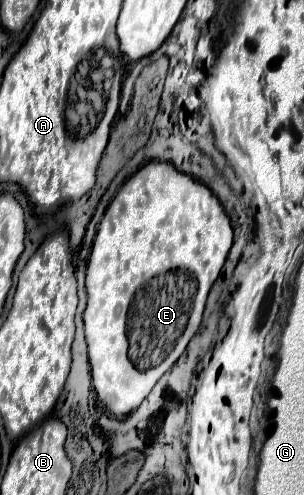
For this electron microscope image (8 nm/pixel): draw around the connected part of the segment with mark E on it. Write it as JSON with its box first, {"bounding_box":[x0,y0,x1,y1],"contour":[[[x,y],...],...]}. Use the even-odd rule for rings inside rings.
{"bounding_box":[84,160,232,418],"contour":[[[152,160],[122,184],[104,212],[86,268],[88,306],[84,310],[84,332],[90,374],[98,400],[110,414],[122,418],[136,410],[160,376],[186,350],[200,326],[208,292],[226,262],[230,246],[232,226],[218,198],[202,182],[178,172],[170,162]]]}

